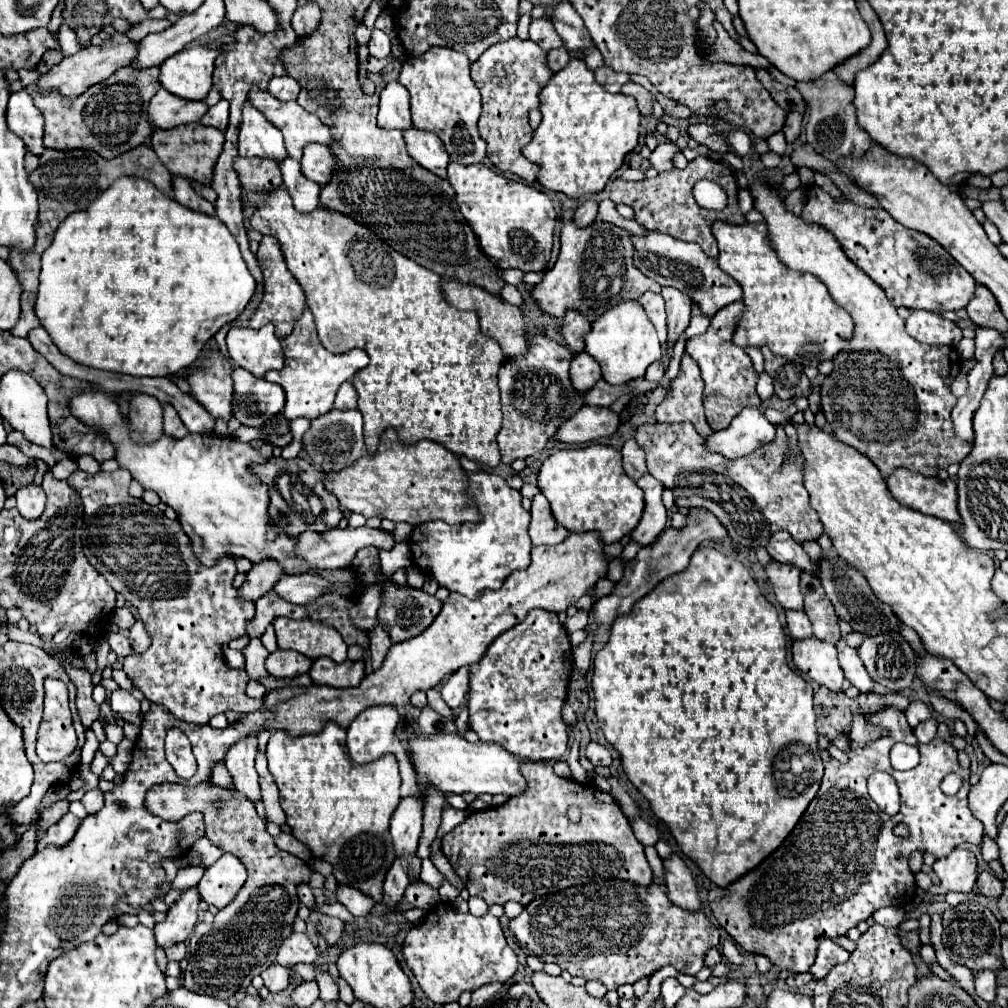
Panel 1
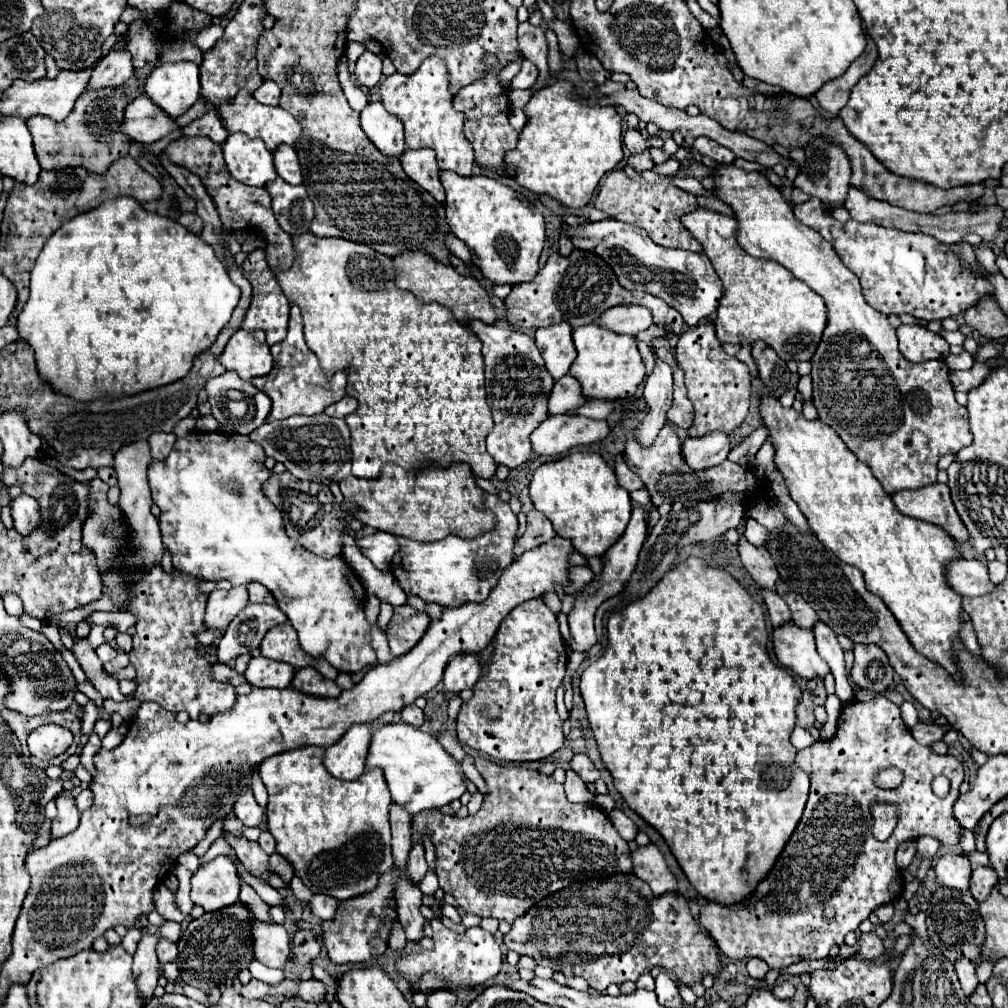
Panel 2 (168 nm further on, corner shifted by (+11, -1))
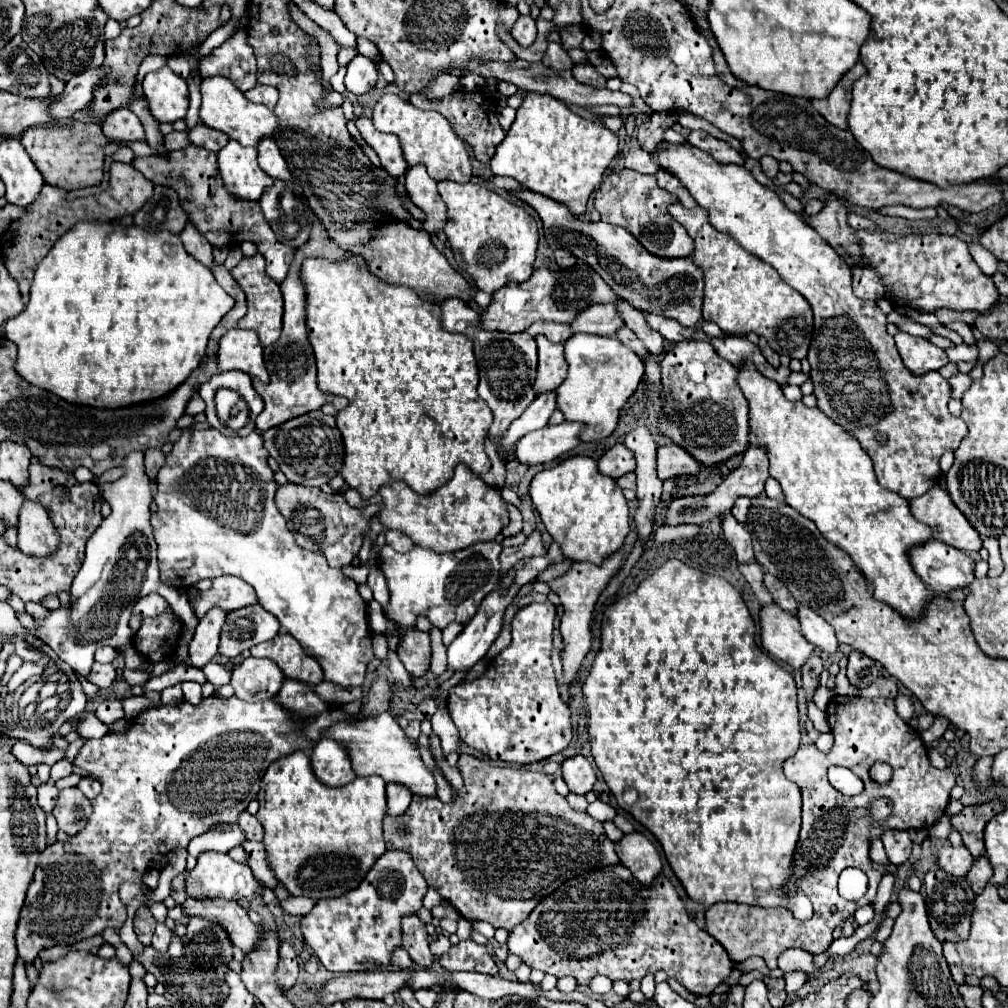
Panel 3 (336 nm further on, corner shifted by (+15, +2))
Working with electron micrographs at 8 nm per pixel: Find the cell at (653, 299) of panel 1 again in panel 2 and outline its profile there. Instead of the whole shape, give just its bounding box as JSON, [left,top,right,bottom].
[597,305,653,335]

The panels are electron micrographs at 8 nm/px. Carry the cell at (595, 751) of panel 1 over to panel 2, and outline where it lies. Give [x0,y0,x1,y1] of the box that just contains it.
[571,753,599,783]

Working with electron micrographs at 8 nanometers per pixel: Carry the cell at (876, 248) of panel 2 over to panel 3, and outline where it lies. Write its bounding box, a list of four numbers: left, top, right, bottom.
[851,230,999,312]

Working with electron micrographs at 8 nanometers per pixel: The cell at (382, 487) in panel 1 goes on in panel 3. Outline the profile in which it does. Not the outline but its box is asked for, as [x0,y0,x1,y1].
[377,464,509,552]

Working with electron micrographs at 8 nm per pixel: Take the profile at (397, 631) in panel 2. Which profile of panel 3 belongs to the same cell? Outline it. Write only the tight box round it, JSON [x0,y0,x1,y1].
[397,630,431,678]

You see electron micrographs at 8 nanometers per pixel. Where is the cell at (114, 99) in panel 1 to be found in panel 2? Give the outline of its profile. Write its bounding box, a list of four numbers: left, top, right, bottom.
[27,87,131,173]

